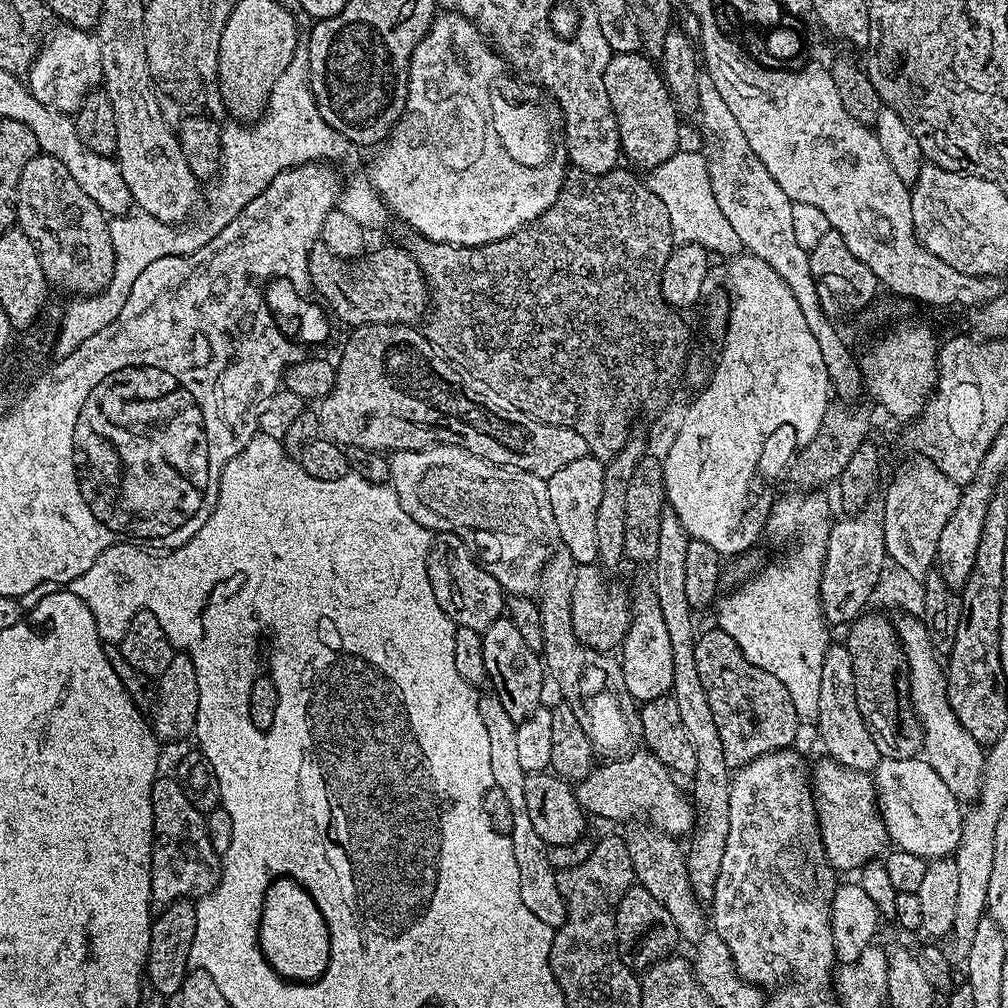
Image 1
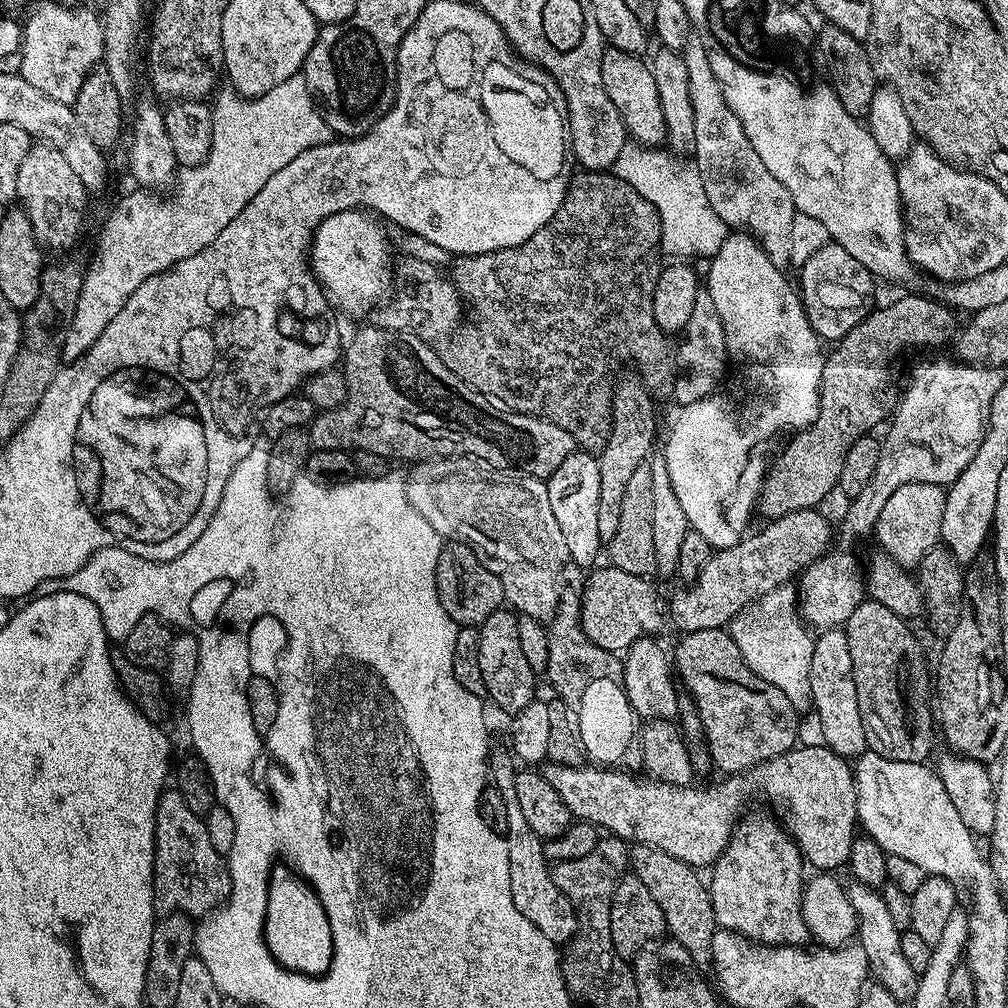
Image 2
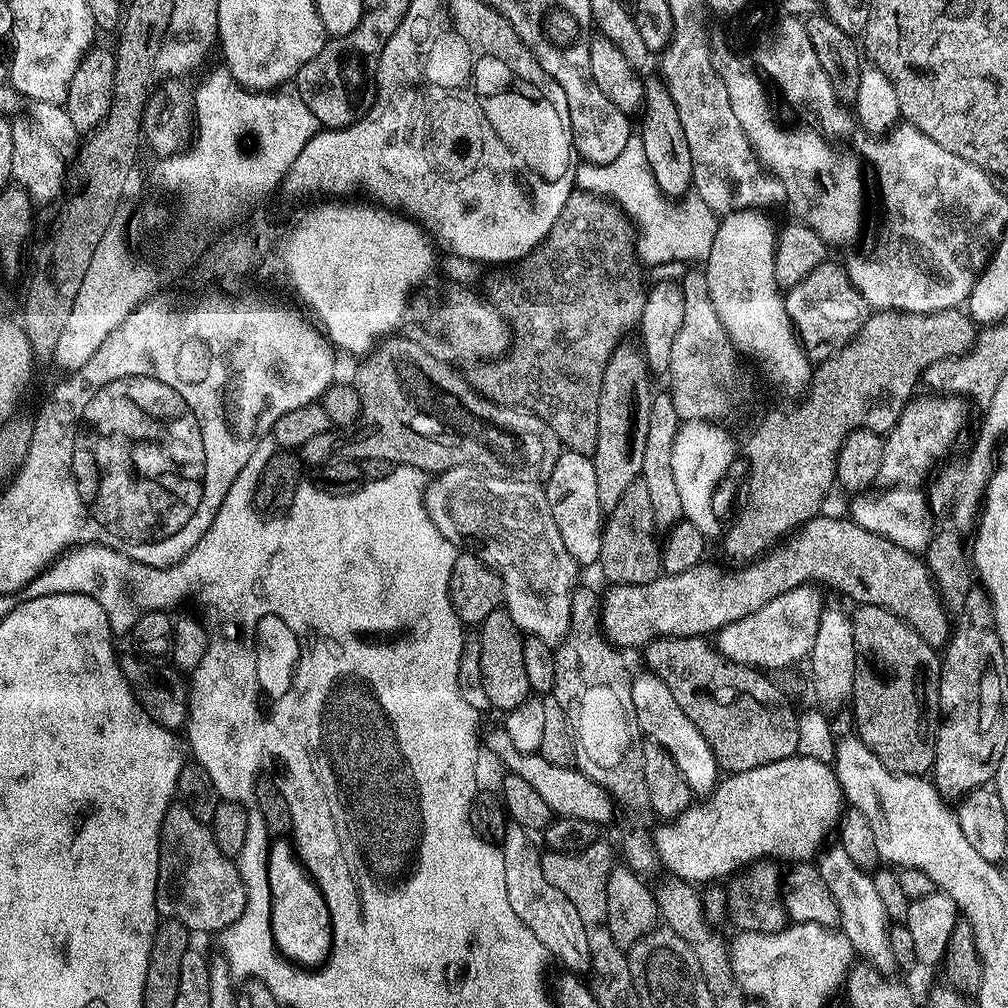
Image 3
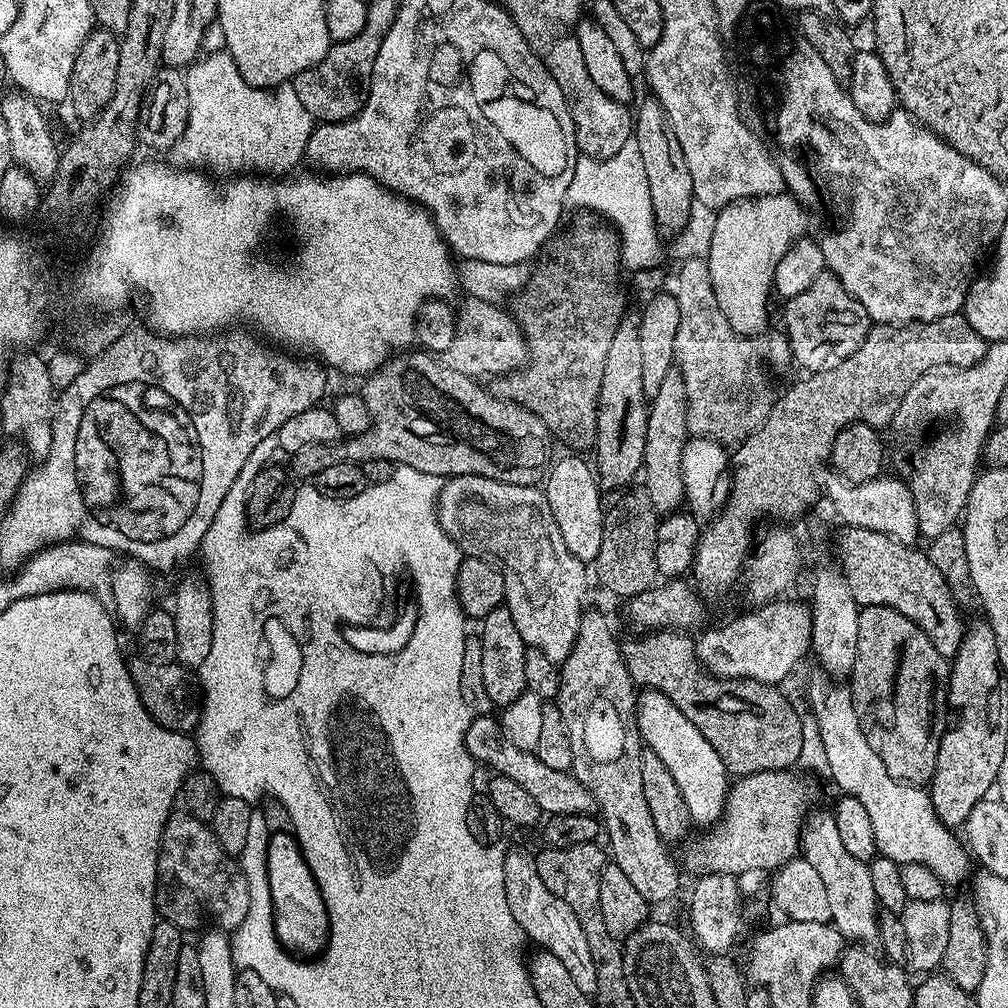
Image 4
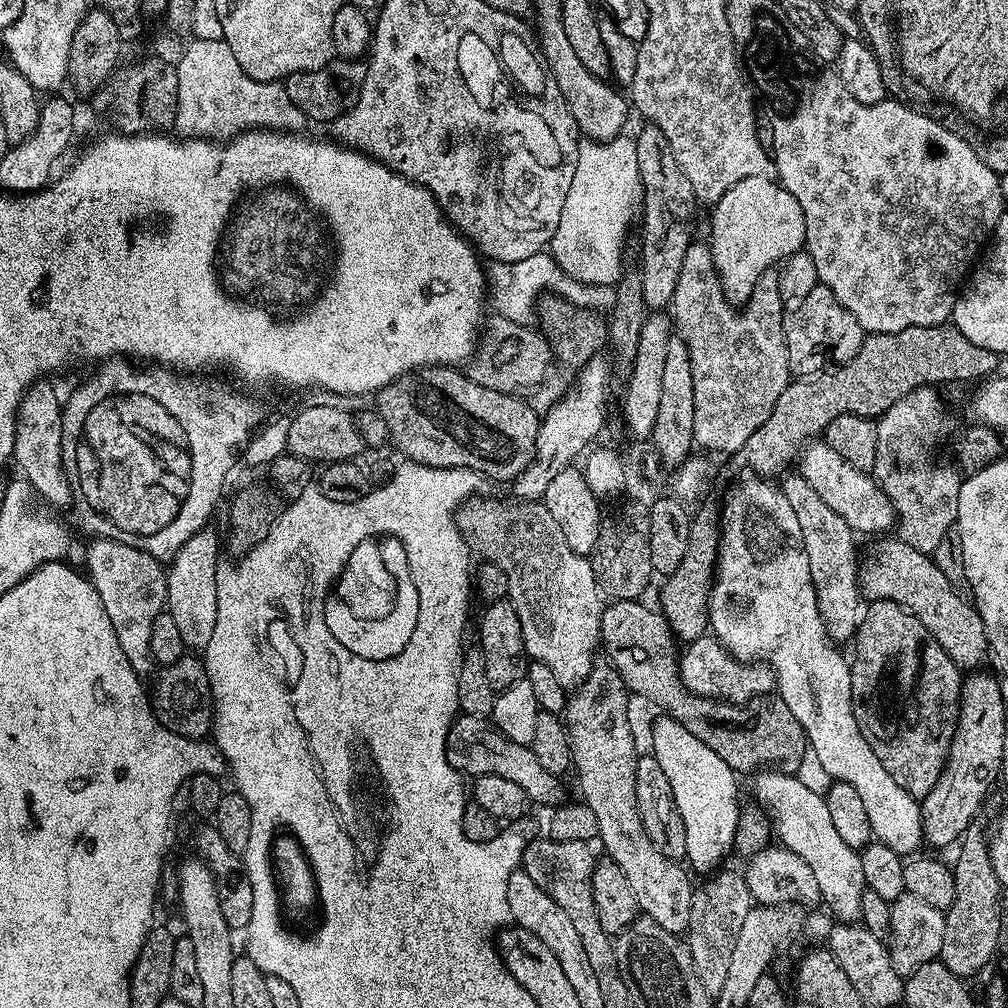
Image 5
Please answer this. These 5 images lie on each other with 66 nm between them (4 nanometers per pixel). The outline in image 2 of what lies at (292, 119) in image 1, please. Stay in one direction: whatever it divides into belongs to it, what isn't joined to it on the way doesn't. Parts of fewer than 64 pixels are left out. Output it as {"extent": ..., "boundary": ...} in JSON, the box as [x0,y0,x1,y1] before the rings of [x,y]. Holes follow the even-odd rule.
{"extent":[82,74,330,310],"boundary":[[[297,74],[278,82],[274,90],[270,90],[261,96],[246,97],[241,96],[235,90],[227,90],[220,97],[215,97],[216,105],[211,105],[212,114],[212,141],[210,142],[210,154],[198,166],[193,168],[181,167],[174,180],[174,187],[171,189],[172,197],[163,200],[163,195],[153,194],[148,190],[135,190],[108,217],[104,220],[104,229],[100,232],[100,245],[96,248],[96,261],[87,265],[84,273],[84,281],[88,283],[88,288],[82,286],[82,292],[92,292],[92,304],[100,304],[100,308],[116,308],[122,310],[122,306],[150,278],[159,272],[166,272],[170,266],[182,262],[182,258],[190,258],[198,254],[270,182],[273,174],[278,174],[286,162],[291,162],[293,158],[298,158],[302,150],[310,150],[319,144],[327,144],[330,133],[326,122],[320,117],[320,109],[316,107],[315,100],[308,93],[308,87],[303,75]],[[176,188],[176,189],[175,189]],[[120,268],[132,268],[132,272],[124,272],[120,276]],[[100,292],[100,296],[96,296]]]}

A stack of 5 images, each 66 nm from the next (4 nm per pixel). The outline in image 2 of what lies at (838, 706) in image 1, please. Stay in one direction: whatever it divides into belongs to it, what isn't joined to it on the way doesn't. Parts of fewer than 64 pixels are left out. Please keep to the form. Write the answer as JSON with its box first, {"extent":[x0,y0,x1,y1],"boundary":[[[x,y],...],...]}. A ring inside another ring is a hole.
{"extent":[809,627,869,758],"boundary":[[[843,627],[821,631],[815,637],[813,662],[809,672],[811,707],[820,719],[820,732],[823,743],[833,748],[839,756],[859,758],[869,751],[866,730],[862,726],[862,714],[858,710],[858,694],[852,677],[850,642]]]}

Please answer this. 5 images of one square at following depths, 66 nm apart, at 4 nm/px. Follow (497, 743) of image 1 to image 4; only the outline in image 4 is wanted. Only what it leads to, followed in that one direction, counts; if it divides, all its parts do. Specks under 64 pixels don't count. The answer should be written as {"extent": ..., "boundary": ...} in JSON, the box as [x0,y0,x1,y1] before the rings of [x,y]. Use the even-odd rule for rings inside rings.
{"extent":[504,852,596,997],"boundary":[[[504,852],[504,881],[506,882],[506,902],[510,905],[510,914],[518,922],[518,926],[524,931],[525,937],[537,945],[537,949],[554,954],[562,966],[566,966],[570,978],[574,978],[578,990],[582,994],[595,997],[596,971],[594,970],[594,958],[590,958],[590,946],[586,946],[586,934],[582,931],[582,922],[578,922],[574,910],[566,906],[558,894],[538,875],[536,857],[528,852]]]}

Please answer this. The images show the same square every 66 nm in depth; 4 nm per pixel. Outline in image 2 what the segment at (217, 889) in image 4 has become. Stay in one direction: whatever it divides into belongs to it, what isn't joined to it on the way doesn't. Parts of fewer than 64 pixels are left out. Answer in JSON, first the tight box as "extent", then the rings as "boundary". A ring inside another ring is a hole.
{"extent":[154,790,232,918],"boundary":[[[177,790],[160,793],[156,803],[156,841],[154,842],[154,910],[157,917],[182,912],[185,916],[204,918],[216,911],[232,893],[228,861],[214,850],[210,834],[206,834],[204,816],[186,806]]]}

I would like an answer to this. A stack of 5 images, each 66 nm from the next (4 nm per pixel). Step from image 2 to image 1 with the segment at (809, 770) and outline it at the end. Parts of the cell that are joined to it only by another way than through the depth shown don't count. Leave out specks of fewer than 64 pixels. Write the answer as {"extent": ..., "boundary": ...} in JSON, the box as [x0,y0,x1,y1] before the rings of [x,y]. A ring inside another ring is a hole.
{"extent":[574,750,890,872],"boundary":[[[647,750],[639,751],[629,760],[612,760],[609,764],[597,763],[592,773],[575,785],[574,791],[578,802],[584,807],[585,813],[592,818],[601,816],[604,820],[628,820],[624,822],[642,819],[652,827],[667,832],[673,838],[681,838],[680,836],[686,835],[688,831],[691,833],[694,828],[694,809],[691,799],[685,793],[684,796],[680,793],[679,786],[675,784],[677,781],[657,756],[653,756]],[[831,758],[823,759],[814,764],[810,772],[822,852],[831,867],[833,864],[844,872],[851,868],[859,870],[871,860],[883,857],[890,844],[874,799],[874,780],[867,772],[850,770]]]}

